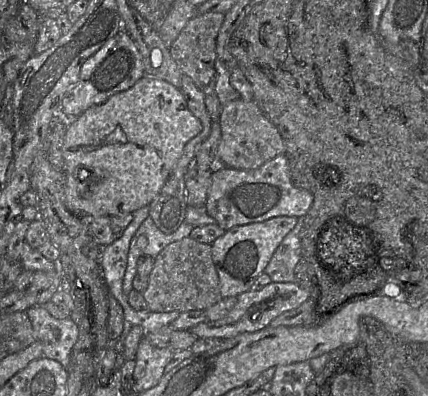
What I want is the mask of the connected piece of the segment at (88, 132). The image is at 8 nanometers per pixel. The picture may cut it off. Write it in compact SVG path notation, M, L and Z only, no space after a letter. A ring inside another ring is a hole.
M143 76L138 80L131 88L126 91L114 94L108 98L104 103L92 106L85 112L79 115L77 118L70 120L70 124L67 128L66 135L63 143L63 158L64 158L64 174L66 177L65 185L65 205L67 208L75 214L83 214L87 216L119 216L128 213L133 213L141 207L149 205L152 200L159 194L162 187L172 174L174 167L178 160L182 156L185 145L195 136L197 136L202 130L202 124L198 118L196 118L189 110L186 99L180 89L167 81ZM77 167L77 171L85 169L91 173L96 173L96 177L99 177L97 183L91 183L89 191L81 194L78 190L78 178L74 176L74 170Z

